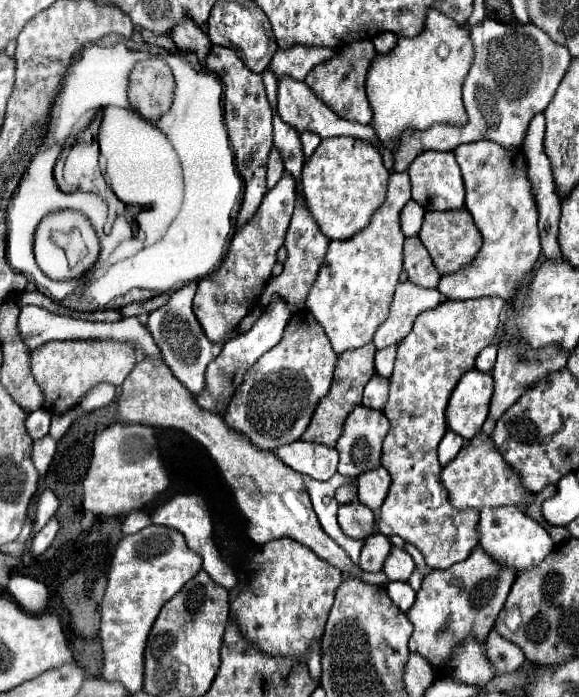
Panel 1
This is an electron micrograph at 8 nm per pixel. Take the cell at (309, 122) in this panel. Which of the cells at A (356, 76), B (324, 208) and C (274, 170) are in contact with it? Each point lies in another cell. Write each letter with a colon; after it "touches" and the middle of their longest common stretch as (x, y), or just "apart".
A: touches (330, 108)
B: touches (355, 137)
C: apart

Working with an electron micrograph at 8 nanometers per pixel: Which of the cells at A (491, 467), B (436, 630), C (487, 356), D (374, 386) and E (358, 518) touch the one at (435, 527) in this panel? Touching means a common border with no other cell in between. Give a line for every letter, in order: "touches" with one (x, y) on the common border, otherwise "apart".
A: touches (448, 498)
B: touches (455, 563)
C: touches (479, 353)
D: touches (387, 395)
E: touches (375, 522)

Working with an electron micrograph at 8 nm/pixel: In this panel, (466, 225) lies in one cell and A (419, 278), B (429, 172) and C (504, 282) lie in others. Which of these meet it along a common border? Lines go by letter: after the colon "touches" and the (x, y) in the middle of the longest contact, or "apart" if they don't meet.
A: touches (429, 255)
B: touches (444, 210)
C: touches (477, 251)

